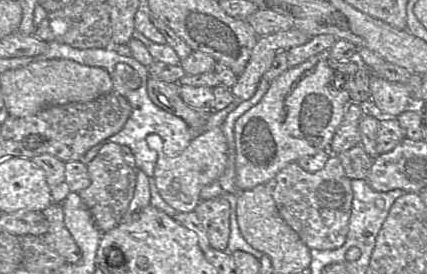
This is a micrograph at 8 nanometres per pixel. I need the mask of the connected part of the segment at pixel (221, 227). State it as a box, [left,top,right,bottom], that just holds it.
[195,195,230,250]

